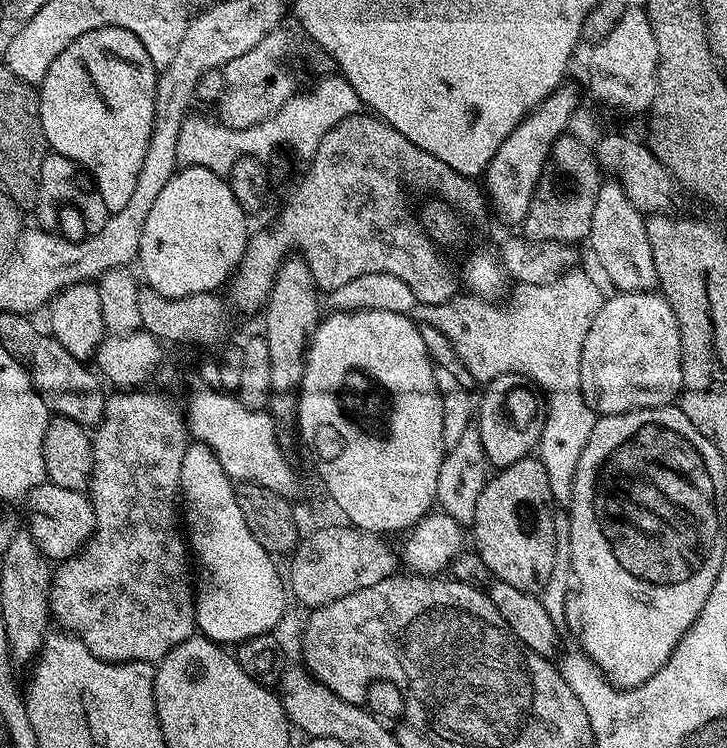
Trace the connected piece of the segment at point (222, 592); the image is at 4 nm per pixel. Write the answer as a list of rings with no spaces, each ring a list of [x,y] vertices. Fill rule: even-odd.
[[[189,443],[182,458],[179,495],[182,497],[186,540],[194,557],[195,567],[196,564],[200,567],[200,580],[198,576],[194,584],[199,635],[221,646],[235,646],[255,636],[269,635],[276,630],[272,628],[279,626],[280,619],[284,616],[284,607],[290,604],[286,595],[285,577],[281,569],[280,572],[276,569],[277,561],[272,553],[262,550],[262,546],[258,546],[258,541],[254,539],[254,534],[250,534],[250,526],[246,526],[246,518],[242,518],[242,510],[238,506],[234,481],[226,474],[226,470],[222,470],[222,462],[218,462],[214,453],[202,443]]]

